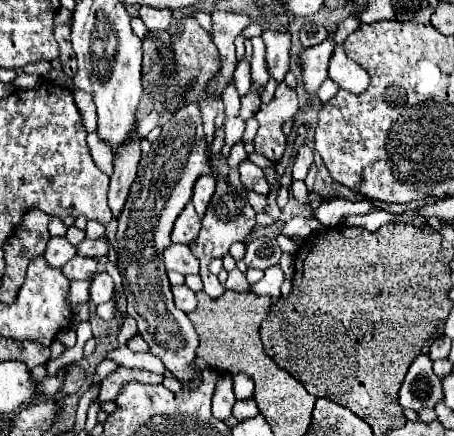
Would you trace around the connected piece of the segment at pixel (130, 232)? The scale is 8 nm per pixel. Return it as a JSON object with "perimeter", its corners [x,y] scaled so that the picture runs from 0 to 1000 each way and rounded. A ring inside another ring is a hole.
{"perimeter":[[[414,239],[357,289],[348,321],[335,326],[335,344],[308,367],[304,404],[260,500],[256,532],[260,619],[269,628],[269,661],[282,674],[282,720],[300,734],[304,761],[326,784],[330,807],[361,830],[366,849],[396,872],[405,894],[423,890],[445,853],[427,835],[436,766],[419,729],[383,702],[357,578],[374,560],[388,495],[419,463],[427,422],[445,399],[458,399],[449,298],[441,252],[432,239]]]}

